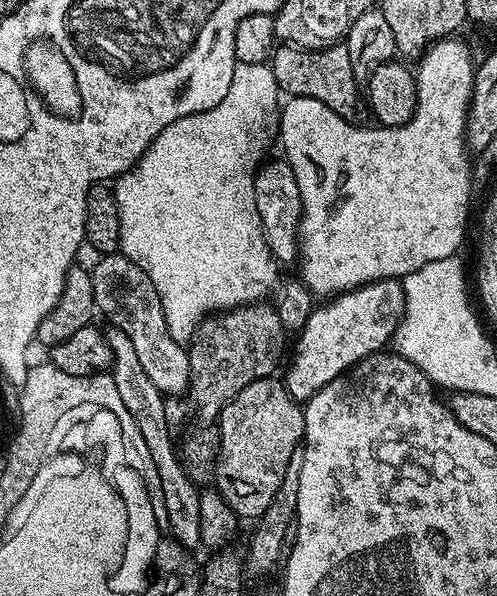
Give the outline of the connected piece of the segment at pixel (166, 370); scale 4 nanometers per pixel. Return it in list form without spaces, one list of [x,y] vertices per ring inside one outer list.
[[[104,253],[97,259],[100,260],[90,267],[97,312],[101,316],[105,315],[111,326],[122,329],[126,337],[130,337],[138,362],[149,375],[150,381],[158,385],[161,395],[183,396],[190,381],[188,353],[185,344],[174,341],[170,335],[166,313],[162,309],[158,289],[154,289],[154,281],[150,281],[150,277],[146,277],[146,273],[138,269],[138,265],[134,265],[134,261],[127,259],[123,253]]]

